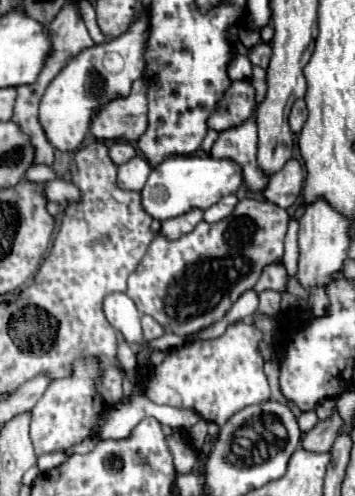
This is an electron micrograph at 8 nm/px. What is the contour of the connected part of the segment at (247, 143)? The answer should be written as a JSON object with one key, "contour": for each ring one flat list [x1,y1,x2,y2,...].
{"contour":[[255,112,241,126,219,132,217,142,211,150,213,158,233,160,241,166,243,182,249,192,261,192,269,176,257,166,257,116]]}

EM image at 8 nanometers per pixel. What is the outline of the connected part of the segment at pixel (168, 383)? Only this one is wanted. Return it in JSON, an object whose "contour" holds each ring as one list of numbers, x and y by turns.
{"contour":[[235,322,233,326,227,326,225,334,215,338,215,340,195,340,195,342,189,342,189,344,177,348,177,350,171,350,165,356,165,360,149,372,145,396,149,400,153,400,155,404,169,404,169,406,175,406,175,408,193,410,203,420,215,422,217,426,223,426,237,410,251,406,251,404,265,402,271,396,267,378,263,374,263,358,257,350,261,340,273,342,273,336,261,334,261,330,257,330,249,322]]}

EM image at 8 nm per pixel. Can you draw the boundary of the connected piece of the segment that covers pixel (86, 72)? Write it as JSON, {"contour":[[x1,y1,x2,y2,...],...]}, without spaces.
{"contour":[[143,6,125,34,81,50,81,54,71,58,69,64,53,78,39,104,39,122,45,130,47,140,57,150,75,152,89,130,93,112,101,104,129,94,135,78,135,74,131,74,131,68,145,68,149,28,149,6]]}

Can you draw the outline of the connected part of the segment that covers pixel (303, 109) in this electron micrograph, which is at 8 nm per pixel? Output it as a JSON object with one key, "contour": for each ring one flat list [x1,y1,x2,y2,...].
{"contour":[[299,98,299,100,295,100,295,104,291,108,291,114,289,114,289,126,291,126,291,130,295,134,299,134,301,128,303,128,303,124,305,124,305,120,307,120,307,106]]}

